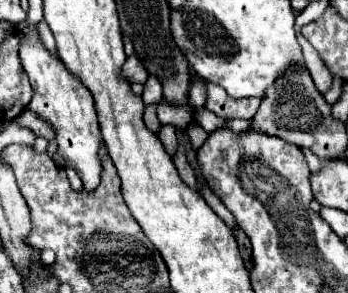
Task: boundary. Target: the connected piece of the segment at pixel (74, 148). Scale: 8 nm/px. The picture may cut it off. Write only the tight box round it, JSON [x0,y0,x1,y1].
[17,21,103,191]

